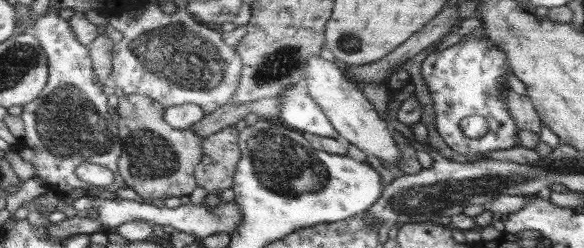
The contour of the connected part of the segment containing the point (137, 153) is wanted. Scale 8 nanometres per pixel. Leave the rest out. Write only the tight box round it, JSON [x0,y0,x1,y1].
[117,94,205,199]

